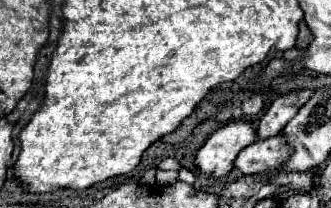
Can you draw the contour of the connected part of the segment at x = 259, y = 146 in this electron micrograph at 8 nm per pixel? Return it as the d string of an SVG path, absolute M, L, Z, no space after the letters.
M275 136L257 140L251 146L243 148L233 164L241 174L257 174L263 170L273 170L275 166L285 162L289 154L291 148L283 140L283 136Z

